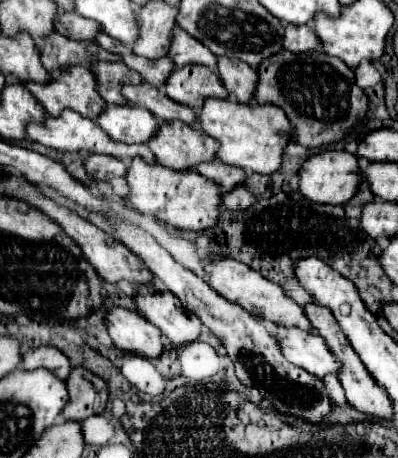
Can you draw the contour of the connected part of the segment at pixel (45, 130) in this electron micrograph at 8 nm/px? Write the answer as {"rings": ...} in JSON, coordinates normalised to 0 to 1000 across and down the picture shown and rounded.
{"rings":[[[161,242],[151,255],[116,255],[106,269],[75,269],[65,282],[65,303],[95,308],[116,321],[146,325],[146,330],[201,330],[201,334],[266,334],[286,343],[362,343],[362,352],[387,356],[387,338],[367,317],[317,317],[281,308],[231,260],[216,260],[186,242]]]}

